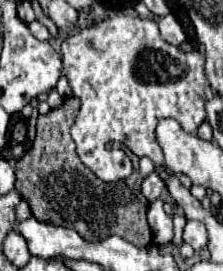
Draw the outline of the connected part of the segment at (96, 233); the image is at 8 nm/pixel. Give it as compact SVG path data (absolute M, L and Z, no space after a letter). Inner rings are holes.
M72 96L72 98L64 98L60 108L50 110L46 116L38 116L34 144L32 144L30 152L16 162L16 192L30 204L32 216L36 220L54 224L54 226L68 226L68 228L76 230L88 242L100 242L100 240L106 240L108 236L116 234L116 236L132 242L134 246L140 246L140 248L150 246L152 234L150 234L150 228L146 222L148 200L142 196L142 190L140 190L142 176L138 174L138 158L130 156L130 160L134 164L134 172L126 182L122 180L116 184L108 184L108 182L102 182L100 178L96 178L94 172L90 172L90 168L86 168L82 164L82 160L76 156L74 142L70 138L70 128L78 116L78 108L80 108L80 102L78 102L78 98Z

